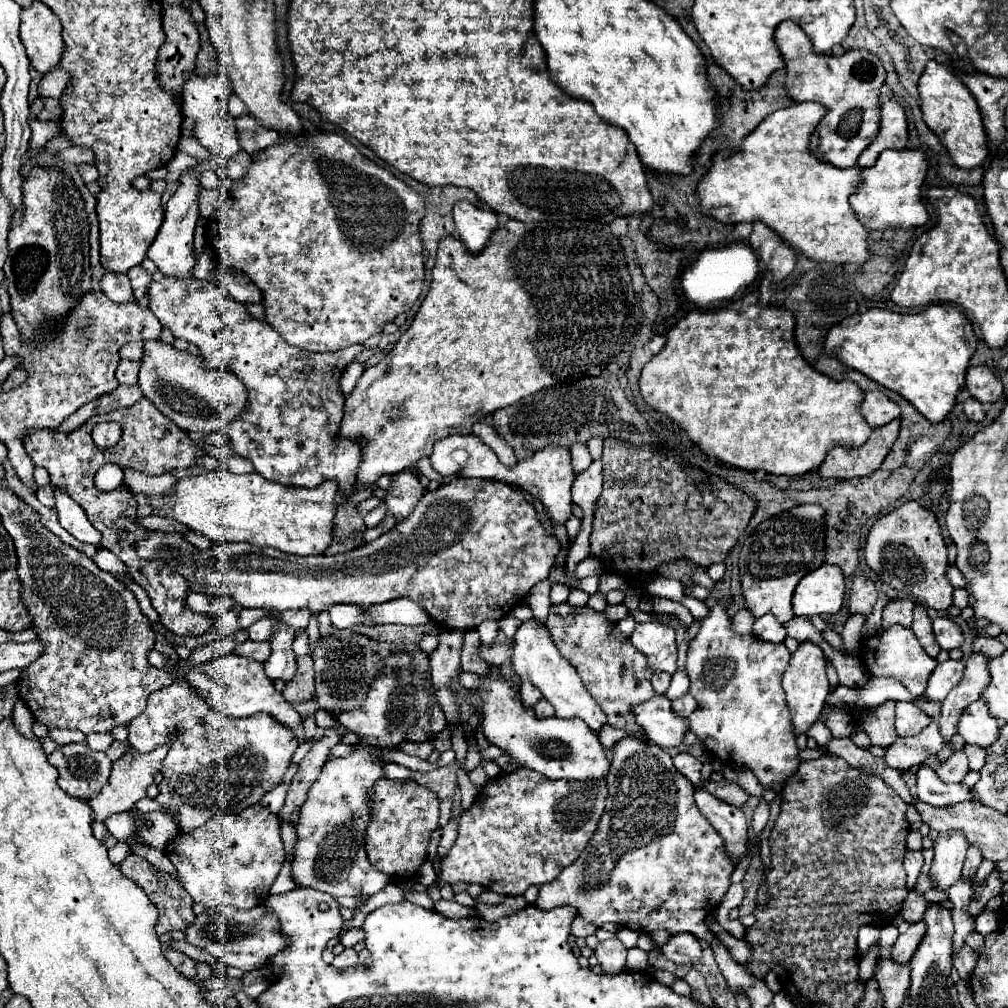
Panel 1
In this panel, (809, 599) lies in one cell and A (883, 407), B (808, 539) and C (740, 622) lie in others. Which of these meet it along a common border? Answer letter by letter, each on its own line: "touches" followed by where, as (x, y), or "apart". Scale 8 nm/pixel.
A: apart
B: touches (797, 584)
C: apart

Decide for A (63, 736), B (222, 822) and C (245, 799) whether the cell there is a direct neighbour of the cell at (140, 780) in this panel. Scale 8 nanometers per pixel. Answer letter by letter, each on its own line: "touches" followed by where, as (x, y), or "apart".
A: apart
B: apart
C: touches (154, 749)

